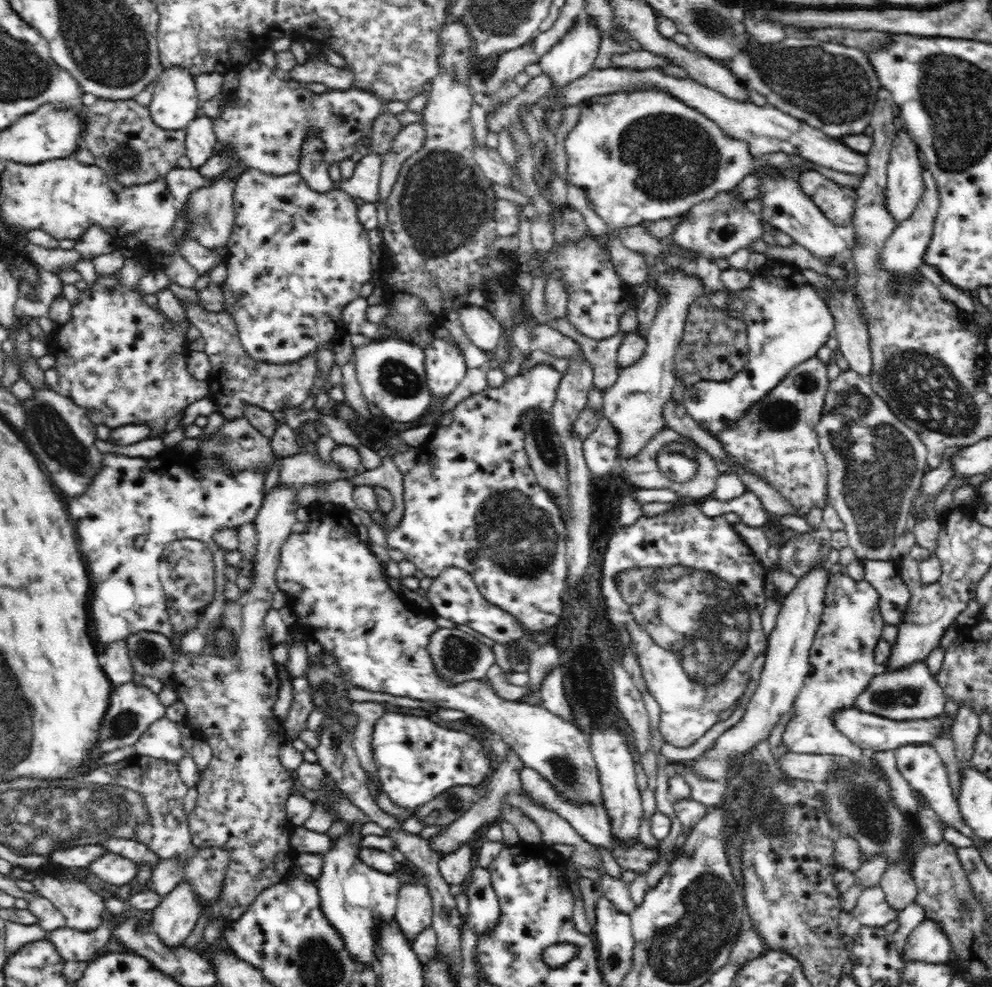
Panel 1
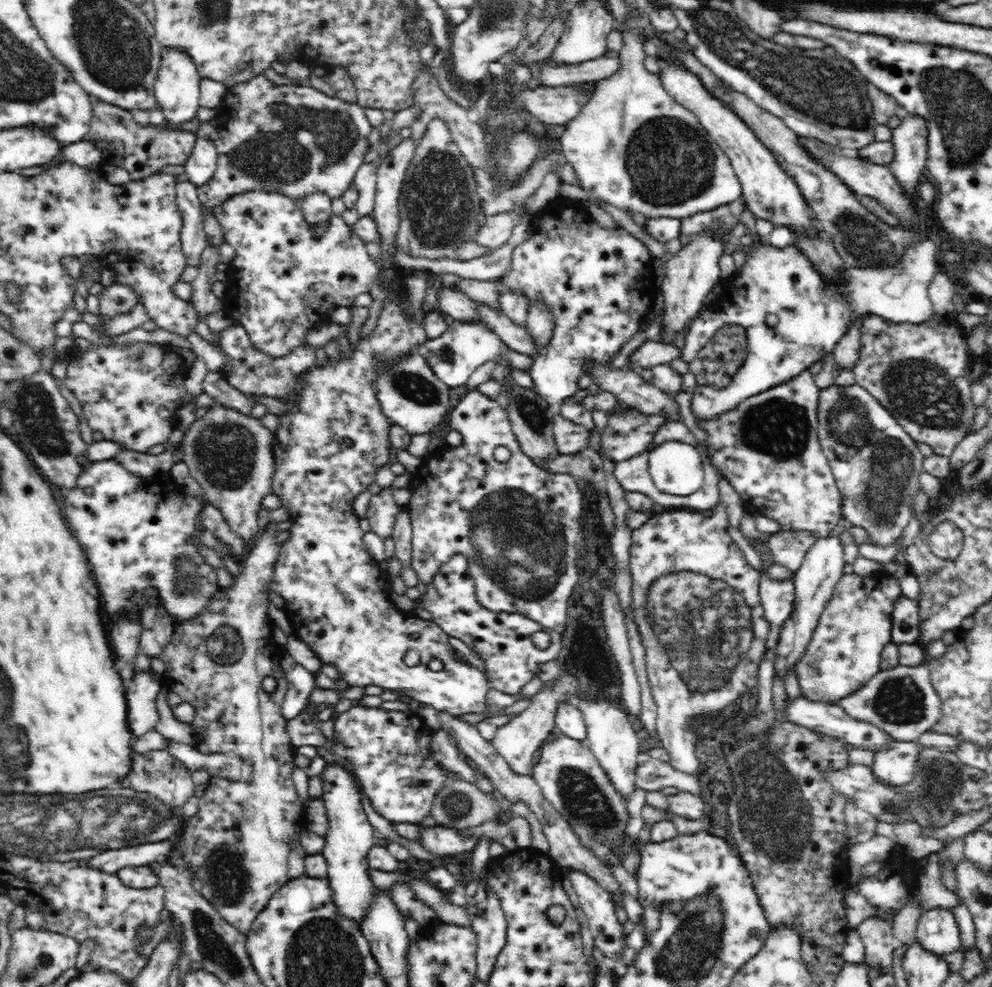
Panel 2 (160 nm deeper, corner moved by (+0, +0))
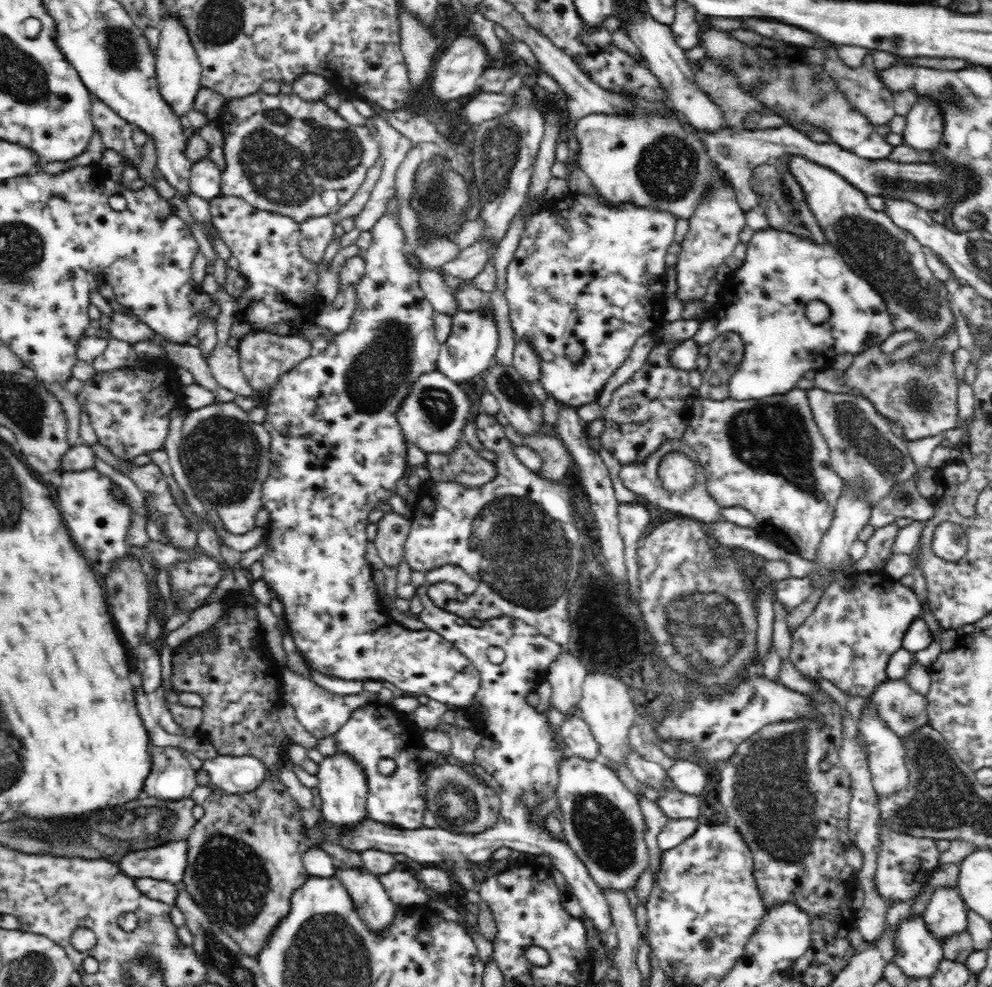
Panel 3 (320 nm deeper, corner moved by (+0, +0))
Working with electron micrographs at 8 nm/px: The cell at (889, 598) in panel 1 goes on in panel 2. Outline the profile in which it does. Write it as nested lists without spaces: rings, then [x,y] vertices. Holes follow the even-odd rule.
[[[900,597],[895,602],[891,616],[891,642],[899,644],[916,644],[920,626],[919,602],[907,597]]]

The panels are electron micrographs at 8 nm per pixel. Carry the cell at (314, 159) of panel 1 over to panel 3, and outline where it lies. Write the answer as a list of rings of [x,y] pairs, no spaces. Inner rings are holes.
[[[324,215],[305,220],[300,227],[299,250],[305,259],[320,262],[324,258],[326,247],[332,240],[333,216]]]

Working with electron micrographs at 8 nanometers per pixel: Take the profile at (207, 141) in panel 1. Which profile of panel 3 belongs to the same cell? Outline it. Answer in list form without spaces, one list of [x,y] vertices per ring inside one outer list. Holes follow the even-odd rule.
[[[210,158],[193,163],[190,190],[206,201],[210,201],[221,194],[221,173]]]

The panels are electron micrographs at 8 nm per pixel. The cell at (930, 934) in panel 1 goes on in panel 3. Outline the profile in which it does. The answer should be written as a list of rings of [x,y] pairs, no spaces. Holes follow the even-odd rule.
[[[938,886],[922,908],[925,926],[938,941],[967,929],[969,910],[956,886]]]

